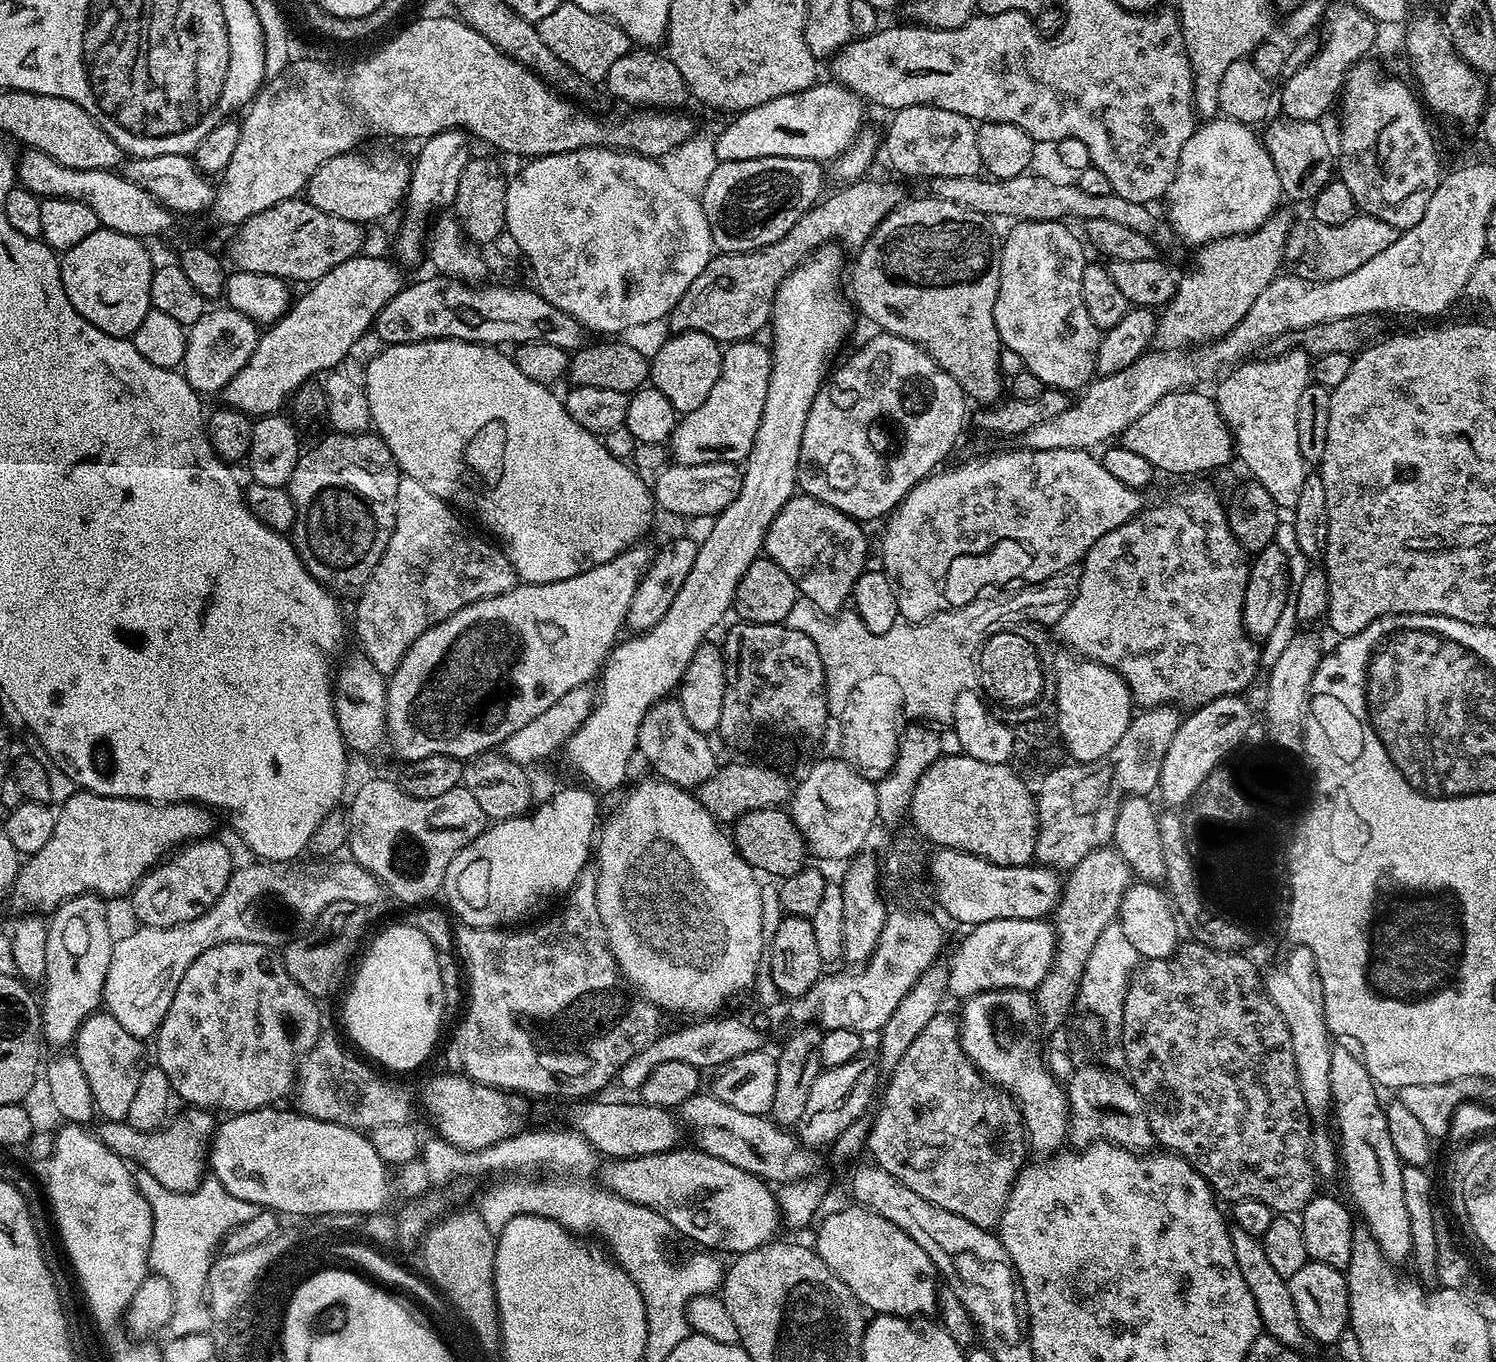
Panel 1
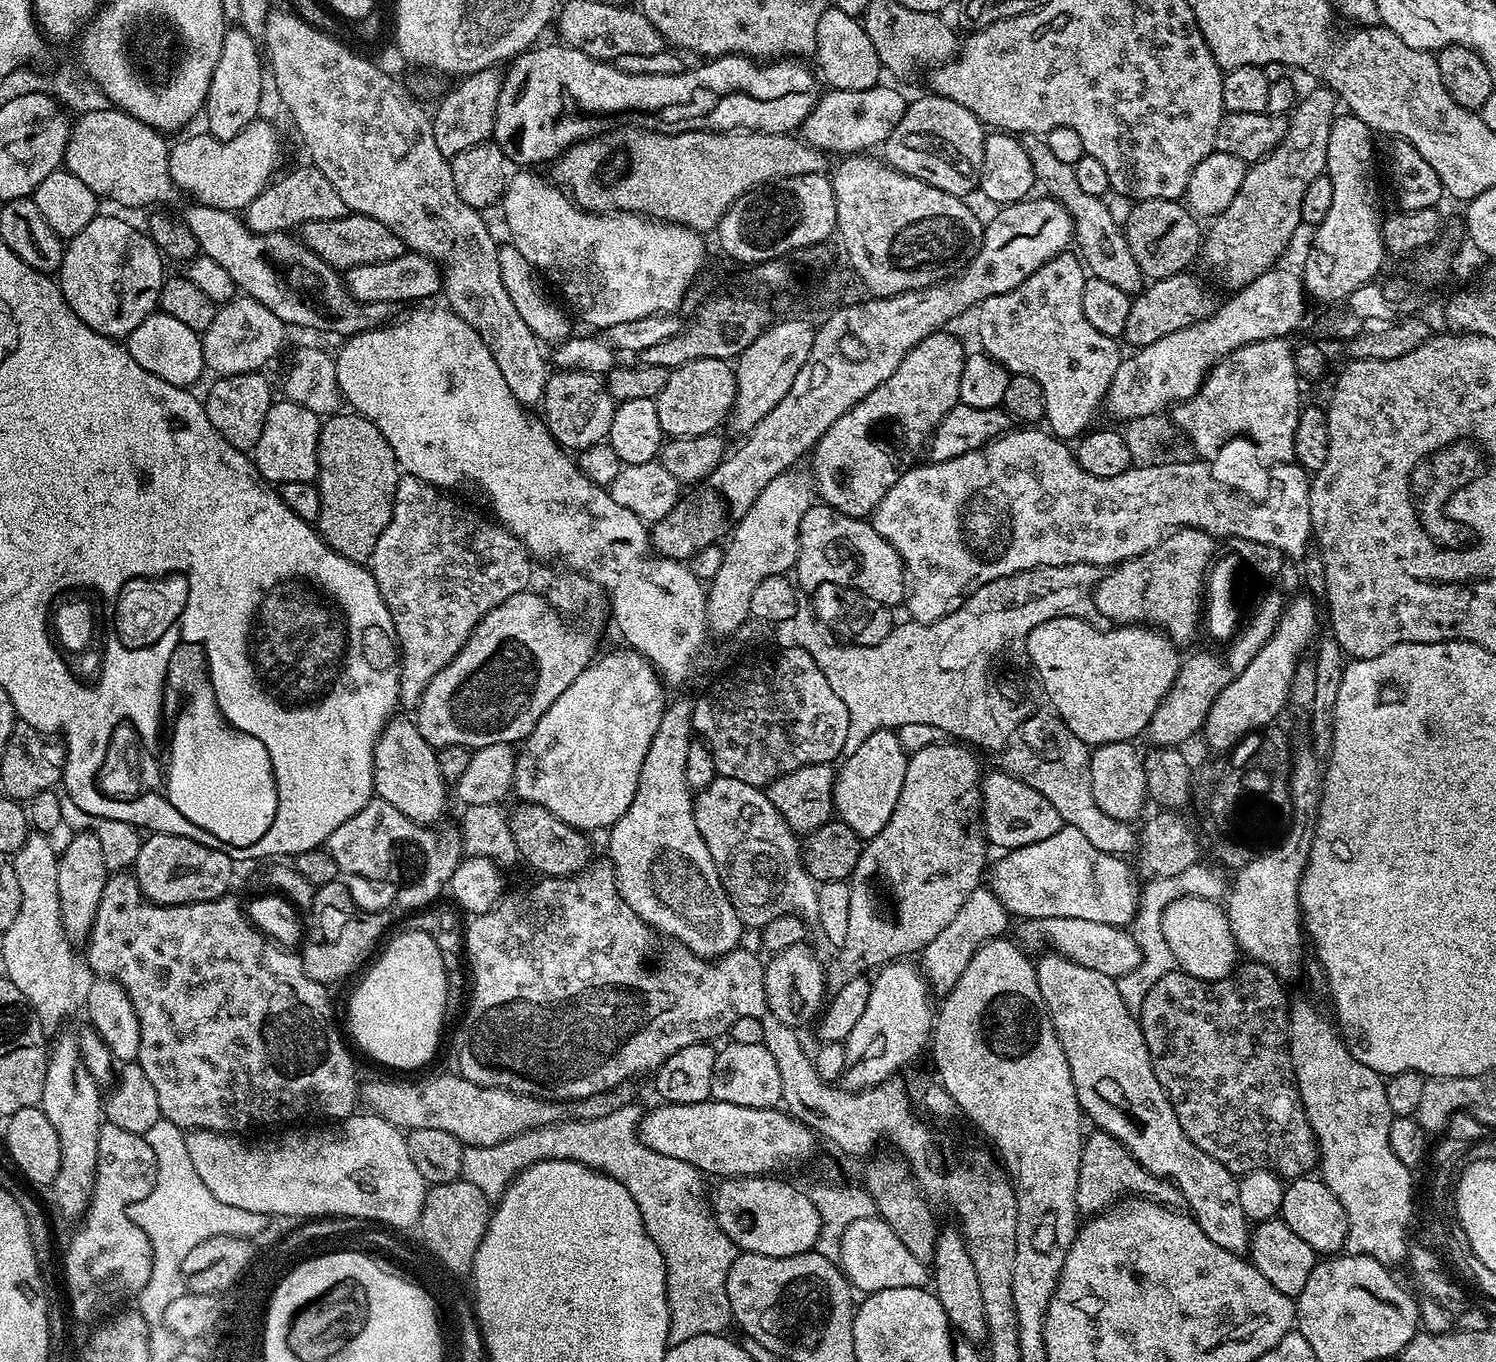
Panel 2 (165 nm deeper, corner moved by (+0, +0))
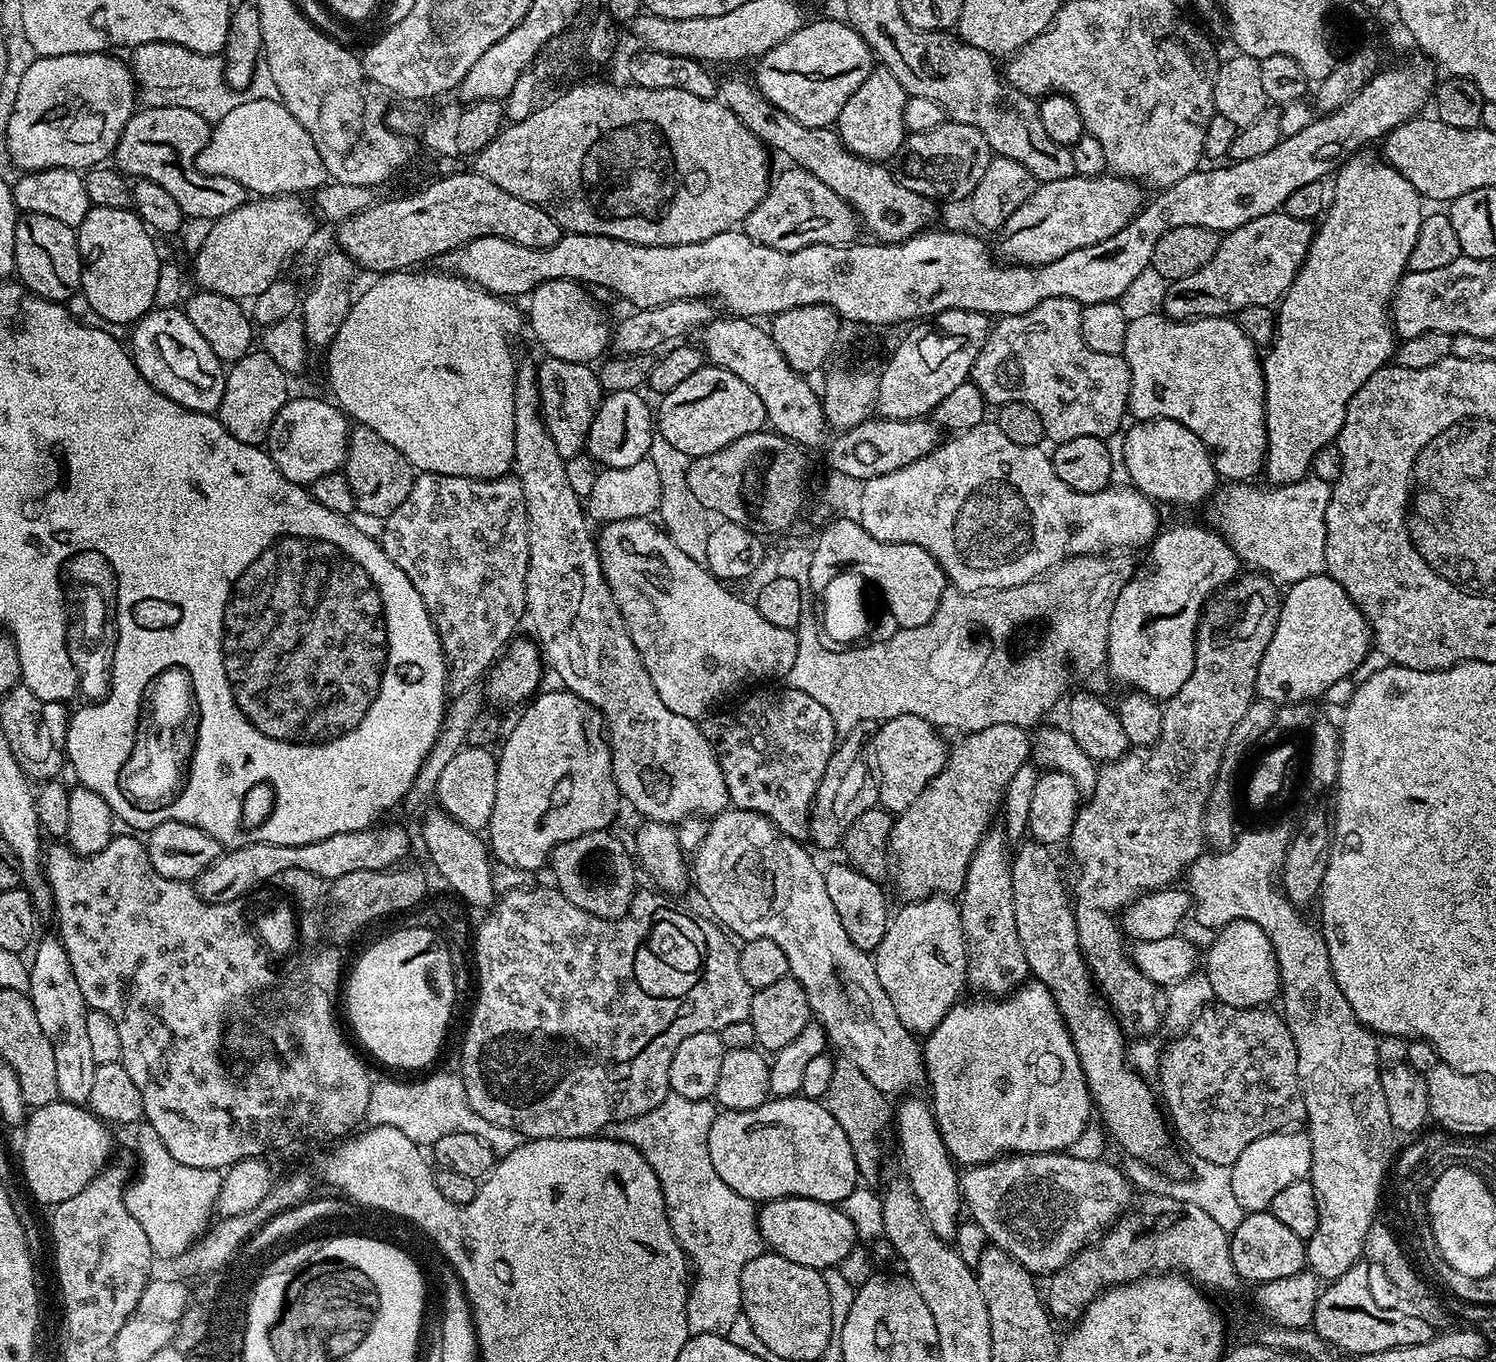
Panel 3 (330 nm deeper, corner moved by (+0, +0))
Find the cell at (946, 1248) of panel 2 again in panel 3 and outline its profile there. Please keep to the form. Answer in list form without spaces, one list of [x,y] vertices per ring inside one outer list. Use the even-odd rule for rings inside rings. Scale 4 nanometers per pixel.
[[[916,1094],[901,1099],[894,1108],[894,1132],[895,1128],[896,1144],[900,1147],[900,1164],[904,1167],[902,1175],[910,1182],[918,1198],[918,1206],[926,1222],[930,1222],[930,1230],[934,1230],[938,1238],[955,1241],[960,1212],[962,1216],[961,1173],[946,1150],[940,1127],[932,1115],[931,1103],[927,1099],[919,1100]]]

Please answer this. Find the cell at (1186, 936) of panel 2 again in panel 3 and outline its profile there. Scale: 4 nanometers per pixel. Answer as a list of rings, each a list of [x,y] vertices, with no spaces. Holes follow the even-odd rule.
[[[1229,920],[1216,933],[1216,940],[1206,948],[1208,957],[1203,957],[1202,972],[1208,976],[1213,987],[1215,999],[1221,1004],[1229,1004],[1235,1008],[1262,1008],[1271,1005],[1272,999],[1280,996],[1280,971],[1274,958],[1274,950],[1270,946],[1270,938],[1266,938],[1266,930],[1249,920]]]

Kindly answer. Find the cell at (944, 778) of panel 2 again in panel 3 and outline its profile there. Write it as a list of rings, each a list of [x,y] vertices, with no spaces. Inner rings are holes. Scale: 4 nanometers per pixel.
[[[991,724],[977,732],[961,735],[959,739],[956,745],[951,745],[948,760],[940,773],[926,786],[926,790],[922,790],[922,794],[918,794],[918,798],[914,798],[914,802],[910,802],[907,810],[892,821],[888,850],[901,901],[924,900],[928,896],[951,897],[963,889],[974,850],[978,850],[993,823],[992,815],[995,812],[997,815],[1001,807],[1010,778],[1018,774],[1023,764],[1029,763],[1032,753],[1029,729],[1019,728],[1017,724]]]

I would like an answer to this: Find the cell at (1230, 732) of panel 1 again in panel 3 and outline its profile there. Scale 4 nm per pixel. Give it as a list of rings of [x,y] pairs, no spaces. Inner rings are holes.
[[[1326,574],[1302,578],[1287,591],[1282,596],[1274,638],[1270,638],[1266,654],[1262,654],[1256,679],[1256,696],[1270,701],[1274,706],[1315,701],[1315,696],[1320,696],[1323,692],[1330,691],[1335,684],[1342,683],[1367,658],[1368,648],[1370,652],[1372,644],[1368,619],[1358,610],[1358,606],[1346,594],[1346,590],[1342,590],[1342,586],[1334,582],[1334,578]]]

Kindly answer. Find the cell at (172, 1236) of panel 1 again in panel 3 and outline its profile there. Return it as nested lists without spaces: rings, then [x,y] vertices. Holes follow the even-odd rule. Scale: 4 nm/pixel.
[[[147,1122],[141,1123],[135,1132],[140,1173],[134,1176],[137,1184],[129,1183],[124,1191],[124,1204],[135,1221],[146,1230],[154,1256],[174,1259],[195,1244],[209,1227],[224,1177],[215,1168],[202,1170],[182,1166],[182,1162],[177,1162],[170,1150],[162,1146],[162,1138],[158,1138],[154,1126]]]

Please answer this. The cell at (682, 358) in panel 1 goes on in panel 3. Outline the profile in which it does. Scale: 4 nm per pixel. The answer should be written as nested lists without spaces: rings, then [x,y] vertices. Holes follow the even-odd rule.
[[[705,366],[690,374],[686,382],[663,393],[659,400],[660,408],[658,404],[654,412],[655,431],[691,458],[714,454],[714,450],[722,450],[722,446],[730,446],[730,442],[738,442],[746,434],[761,431],[768,418],[762,398],[742,378],[715,366]]]

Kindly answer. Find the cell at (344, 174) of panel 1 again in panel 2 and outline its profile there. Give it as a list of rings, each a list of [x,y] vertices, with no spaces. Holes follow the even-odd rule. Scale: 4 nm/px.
[[[296,168],[282,176],[273,179],[268,187],[260,191],[258,198],[243,209],[242,219],[252,232],[288,232],[295,224],[296,227],[303,226],[311,220],[333,220],[349,215],[346,202],[342,202],[338,190],[330,186],[330,178],[317,168]]]

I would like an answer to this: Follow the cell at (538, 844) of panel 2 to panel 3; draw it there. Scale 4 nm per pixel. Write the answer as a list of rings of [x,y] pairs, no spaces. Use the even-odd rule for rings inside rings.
[[[590,831],[569,842],[560,843],[550,857],[550,869],[554,874],[555,887],[568,902],[587,913],[604,919],[619,919],[625,915],[636,893],[631,853],[611,831]]]

